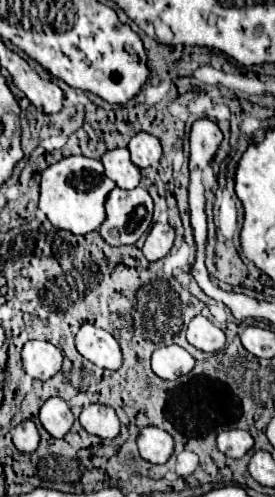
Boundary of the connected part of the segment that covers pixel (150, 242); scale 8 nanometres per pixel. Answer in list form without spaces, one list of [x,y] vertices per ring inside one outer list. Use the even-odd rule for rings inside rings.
[[[156,223],[150,231],[150,235],[146,237],[146,243],[142,247],[144,255],[148,261],[158,261],[162,257],[168,255],[168,251],[172,249],[176,239],[176,231],[174,227],[170,227],[168,223]]]

